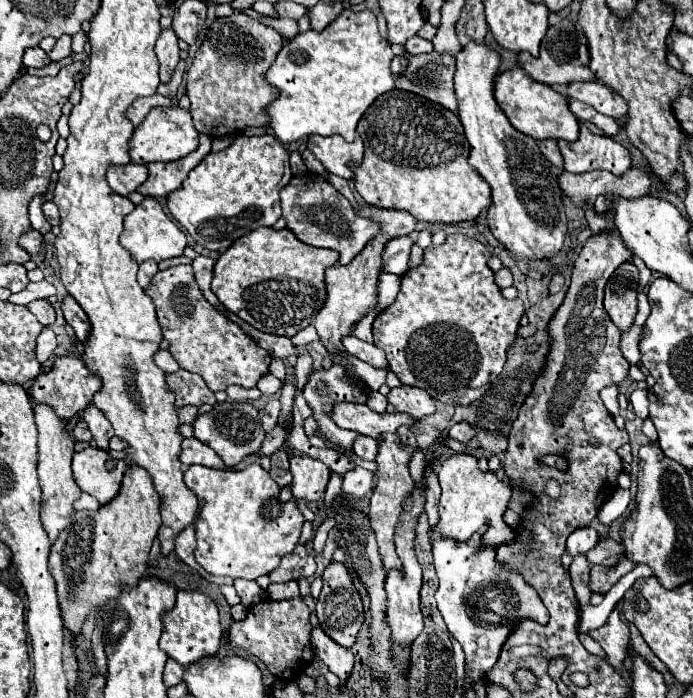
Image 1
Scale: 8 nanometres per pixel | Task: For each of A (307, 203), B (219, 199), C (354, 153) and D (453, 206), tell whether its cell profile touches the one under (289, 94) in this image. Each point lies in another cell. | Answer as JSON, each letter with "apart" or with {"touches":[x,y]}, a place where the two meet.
{"A":"apart","B":{"touches":[278,139]},"C":{"touches":[334,134]},"D":{"touches":[369,106]}}

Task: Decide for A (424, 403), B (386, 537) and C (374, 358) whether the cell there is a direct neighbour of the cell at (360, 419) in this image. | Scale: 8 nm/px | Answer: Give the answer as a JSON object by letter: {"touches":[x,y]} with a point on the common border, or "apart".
{"A":{"touches":[403,412]},"B":{"touches":[394,431]},"C":"apart"}

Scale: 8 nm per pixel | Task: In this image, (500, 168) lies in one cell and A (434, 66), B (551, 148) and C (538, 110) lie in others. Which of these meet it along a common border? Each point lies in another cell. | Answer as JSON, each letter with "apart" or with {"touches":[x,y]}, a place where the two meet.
{"A":{"touches":[454,87]},"B":{"touches":[545,156]},"C":{"touches":[506,115]}}

